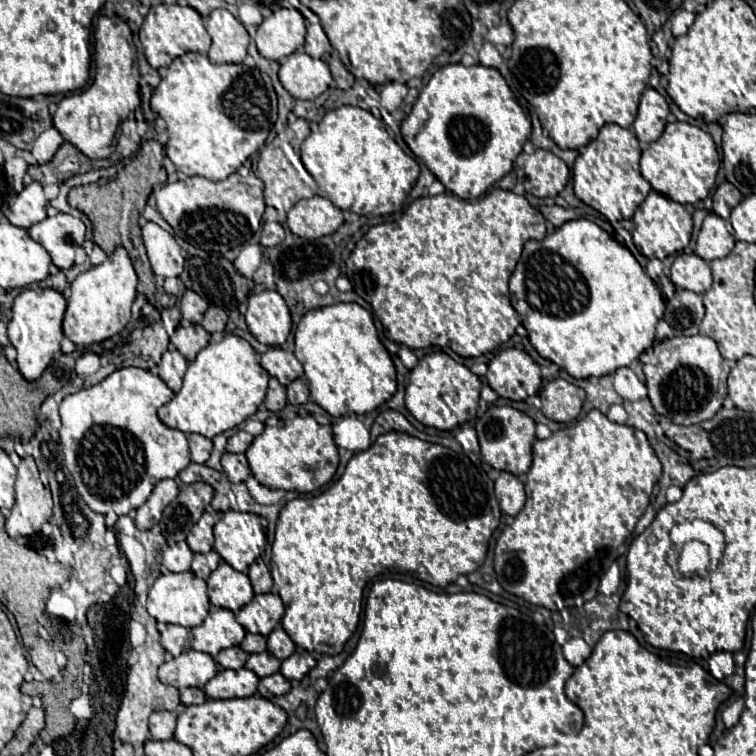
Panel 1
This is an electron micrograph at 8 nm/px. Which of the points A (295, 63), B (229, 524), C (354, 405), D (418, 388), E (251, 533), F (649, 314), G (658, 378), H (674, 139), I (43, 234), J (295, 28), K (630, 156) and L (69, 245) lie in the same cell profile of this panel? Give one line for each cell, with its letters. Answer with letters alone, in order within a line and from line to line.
A
B E
C
D
F
G
H
I L
J
K

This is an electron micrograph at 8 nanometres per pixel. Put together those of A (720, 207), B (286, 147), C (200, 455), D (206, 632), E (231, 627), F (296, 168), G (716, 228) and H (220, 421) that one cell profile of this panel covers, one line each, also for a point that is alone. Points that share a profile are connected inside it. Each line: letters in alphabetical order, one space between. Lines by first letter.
A
B F
C
D E
G
H

